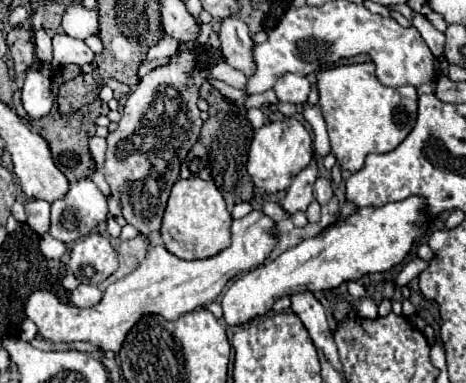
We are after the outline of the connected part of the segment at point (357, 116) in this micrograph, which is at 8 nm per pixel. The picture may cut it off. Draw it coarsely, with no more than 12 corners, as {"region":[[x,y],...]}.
{"region":[[371,65],[321,71],[337,163],[355,173],[411,133],[415,87]]}

